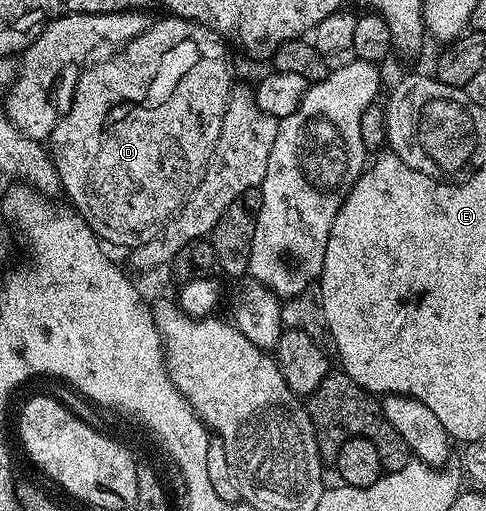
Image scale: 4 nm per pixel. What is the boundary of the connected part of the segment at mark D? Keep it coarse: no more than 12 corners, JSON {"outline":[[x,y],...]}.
{"outline":[[165,18],[76,77],[51,155],[106,245],[199,186],[226,41]]}

